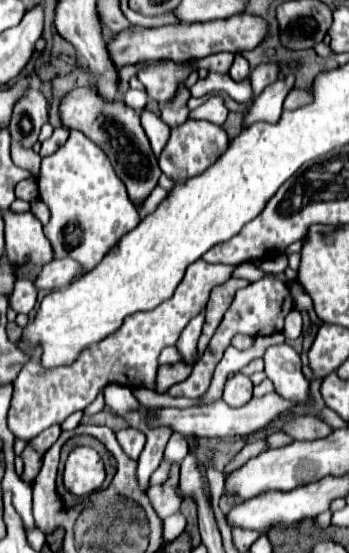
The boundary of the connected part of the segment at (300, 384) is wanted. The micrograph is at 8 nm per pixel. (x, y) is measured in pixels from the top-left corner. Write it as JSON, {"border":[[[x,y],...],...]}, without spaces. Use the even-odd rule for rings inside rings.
{"border":[[[273,345],[265,351],[265,375],[273,381],[275,391],[295,403],[309,403],[309,383],[301,373],[297,351],[287,345]]]}

